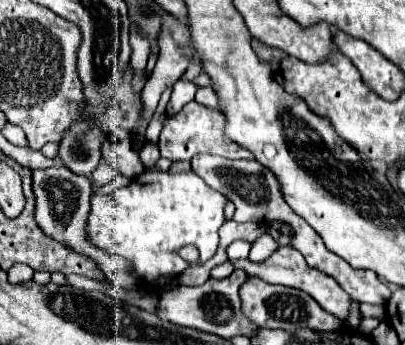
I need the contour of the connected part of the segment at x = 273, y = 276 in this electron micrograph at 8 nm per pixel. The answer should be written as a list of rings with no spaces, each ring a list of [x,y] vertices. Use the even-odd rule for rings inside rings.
[[[280,247],[268,259],[264,259],[262,263],[254,263],[250,259],[230,259],[230,263],[234,265],[234,269],[242,269],[250,277],[258,277],[258,279],[262,279],[266,283],[274,283],[274,285],[284,285],[284,287],[306,291],[324,311],[332,313],[340,321],[348,319],[348,307],[350,307],[348,293],[344,293],[344,289],[330,275],[326,275],[326,273],[322,273],[318,269],[308,267],[306,259],[294,247]]]

